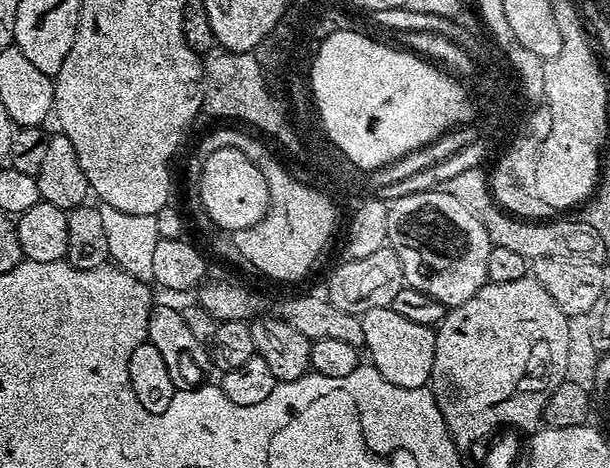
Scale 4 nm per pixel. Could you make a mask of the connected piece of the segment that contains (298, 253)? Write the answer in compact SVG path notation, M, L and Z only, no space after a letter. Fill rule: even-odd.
M257 136L250 145L234 146L236 151L244 151L248 159L252 159L260 167L264 179L268 183L270 206L265 215L252 227L235 229L232 240L240 251L243 262L250 264L258 273L271 277L274 281L298 281L310 273L310 268L323 256L327 249L322 246L326 233L335 232L340 217L331 213L331 194L321 193L310 185L305 185L298 177L284 171L280 178L275 179L282 169L278 157L270 153L270 149Z

